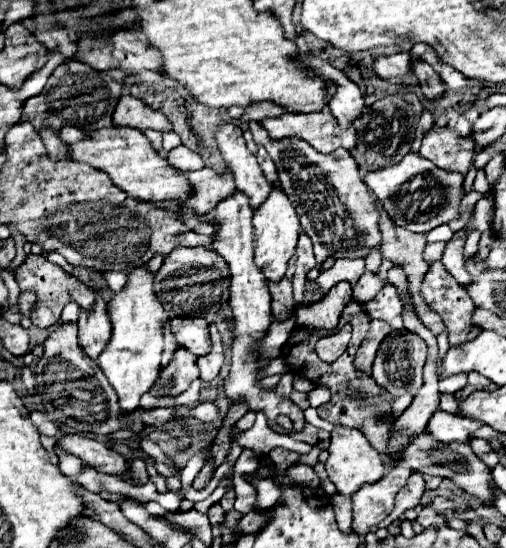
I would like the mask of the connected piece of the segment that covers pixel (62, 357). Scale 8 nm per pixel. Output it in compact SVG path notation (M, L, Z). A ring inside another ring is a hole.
M64 324L60 326L60 330L52 334L52 338L44 342L44 356L38 362L38 372L44 372L44 368L54 358L58 358L60 362L70 362L74 368L80 368L80 370L88 368L90 358L86 358L86 354L78 346L76 332L78 332L76 324Z

